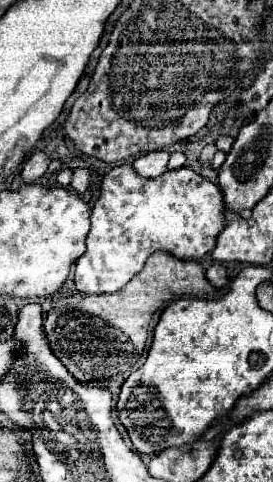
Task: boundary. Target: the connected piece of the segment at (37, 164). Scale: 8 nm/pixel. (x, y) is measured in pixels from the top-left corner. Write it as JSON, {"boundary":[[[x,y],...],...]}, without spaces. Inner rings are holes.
{"boundary":[[[41,151],[39,153],[33,153],[25,161],[25,165],[21,169],[23,183],[35,183],[37,179],[41,179],[45,175],[45,171],[47,171],[47,165],[49,165],[49,157],[45,153],[41,153]]]}

